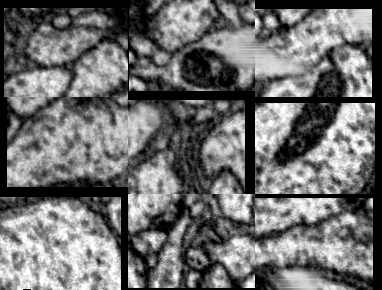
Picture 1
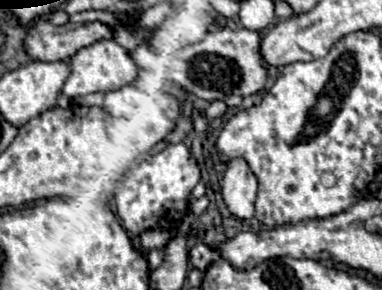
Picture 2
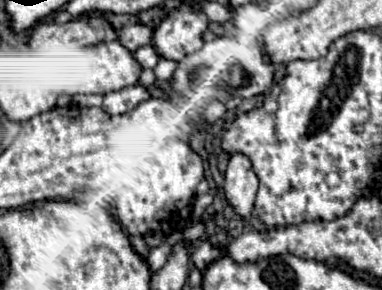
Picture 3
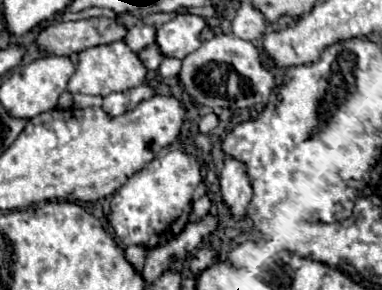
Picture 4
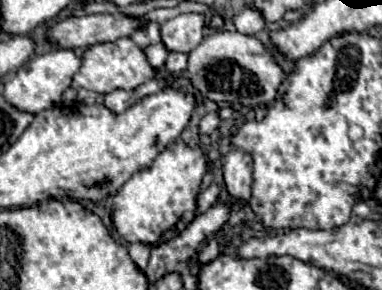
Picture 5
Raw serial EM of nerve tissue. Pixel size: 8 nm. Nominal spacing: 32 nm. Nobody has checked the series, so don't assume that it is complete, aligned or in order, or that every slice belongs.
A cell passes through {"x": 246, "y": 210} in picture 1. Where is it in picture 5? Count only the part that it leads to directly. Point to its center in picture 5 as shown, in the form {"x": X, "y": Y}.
{"x": 238, "y": 174}

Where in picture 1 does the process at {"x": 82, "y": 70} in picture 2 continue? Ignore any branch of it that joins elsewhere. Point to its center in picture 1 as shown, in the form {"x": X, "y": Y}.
{"x": 98, "y": 72}

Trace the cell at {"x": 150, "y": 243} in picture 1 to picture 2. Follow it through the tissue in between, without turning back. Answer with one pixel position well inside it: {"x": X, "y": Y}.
{"x": 152, "y": 240}

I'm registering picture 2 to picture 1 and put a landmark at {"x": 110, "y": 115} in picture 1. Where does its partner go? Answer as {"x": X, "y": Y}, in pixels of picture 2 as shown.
{"x": 103, "y": 127}

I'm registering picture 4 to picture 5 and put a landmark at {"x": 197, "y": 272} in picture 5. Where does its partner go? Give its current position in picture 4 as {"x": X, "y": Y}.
{"x": 194, "y": 276}

